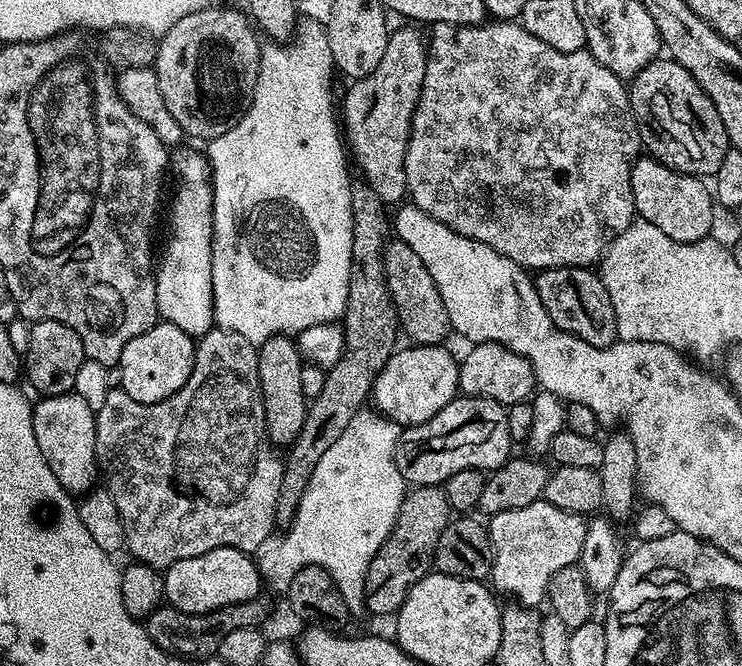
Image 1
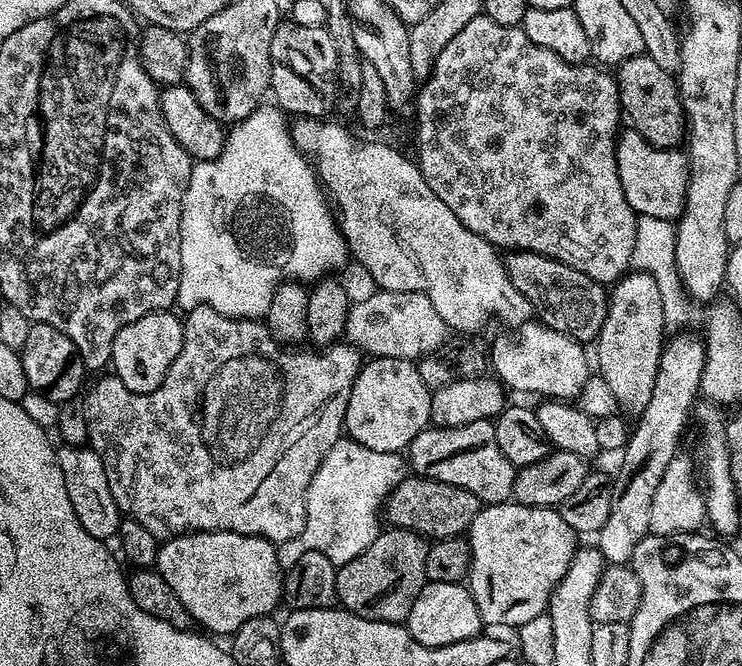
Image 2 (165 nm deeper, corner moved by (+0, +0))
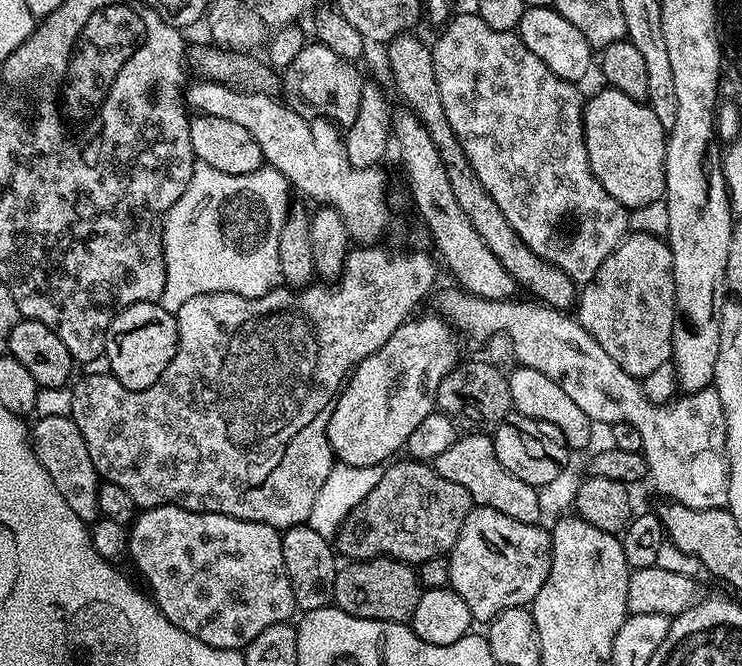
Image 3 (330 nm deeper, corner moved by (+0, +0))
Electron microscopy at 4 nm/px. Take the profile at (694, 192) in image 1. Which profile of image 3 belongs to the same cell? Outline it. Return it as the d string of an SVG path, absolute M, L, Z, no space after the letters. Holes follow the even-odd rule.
M601 87L597 96L588 96L584 106L584 142L586 154L590 162L590 170L594 178L617 200L623 208L633 209L646 206L650 202L661 199L666 186L666 170L664 169L664 146L666 129L658 122L658 114L648 107L647 103L630 98L616 88Z

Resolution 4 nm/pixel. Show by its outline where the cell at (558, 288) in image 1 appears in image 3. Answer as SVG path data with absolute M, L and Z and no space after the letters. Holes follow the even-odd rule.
M416 34L395 36L386 44L388 50L388 68L392 71L392 80L396 83L396 92L401 96L403 105L409 108L420 120L422 126L434 140L438 154L442 158L442 166L446 166L446 178L450 178L450 190L454 190L454 198L458 198L458 206L462 206L462 214L470 220L470 226L478 232L478 238L490 246L490 254L502 262L506 274L516 280L521 289L529 292L529 297L535 298L539 303L550 307L568 310L577 303L578 285L560 268L554 267L543 260L524 242L518 238L514 226L506 222L502 210L490 198L488 191L478 182L474 170L470 166L456 135L450 130L450 122L446 122L446 112L442 110L442 98L438 95L438 84L434 78L432 62L432 49L416 37Z

